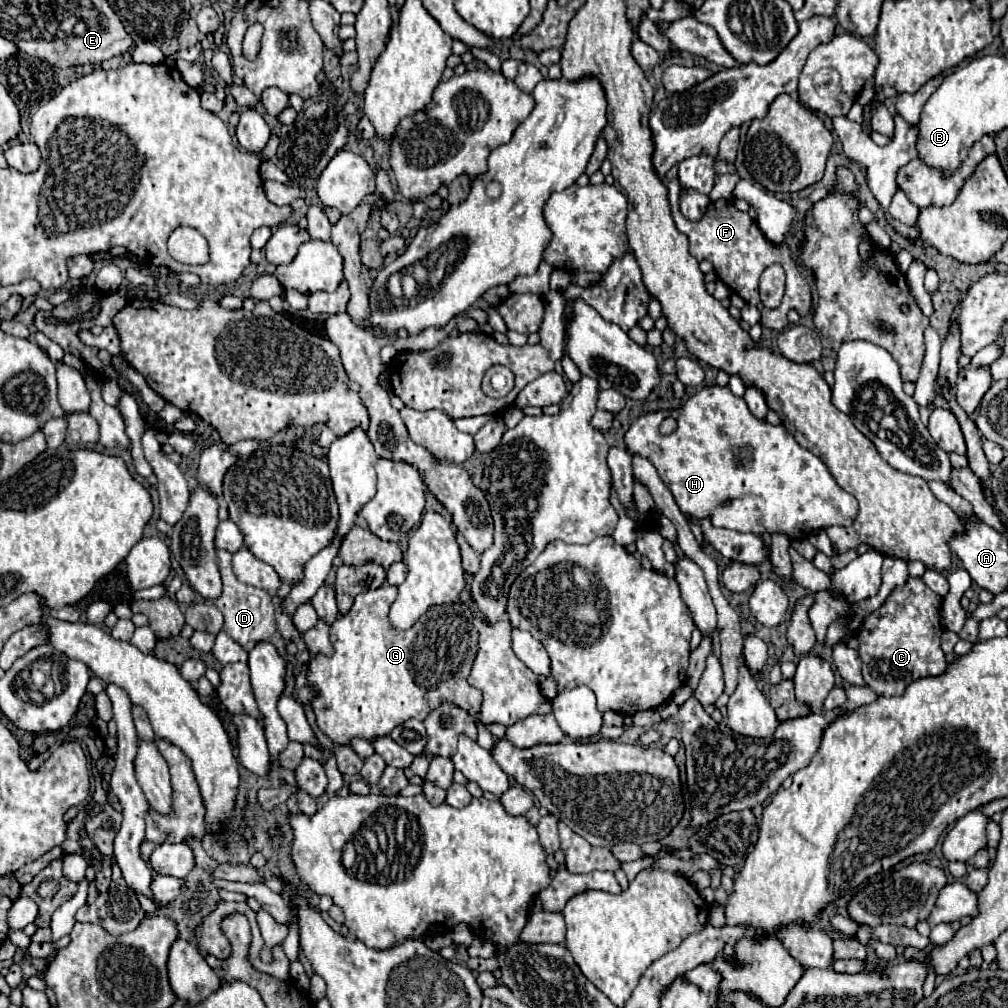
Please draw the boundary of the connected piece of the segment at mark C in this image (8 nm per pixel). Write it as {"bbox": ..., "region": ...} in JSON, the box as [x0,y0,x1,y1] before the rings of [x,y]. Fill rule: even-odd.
{"bbox":[858,577,948,697],"region":[[[910,577],[910,581],[902,587],[896,589],[880,609],[872,611],[868,617],[864,617],[860,629],[858,629],[858,641],[860,641],[860,659],[862,659],[862,675],[866,685],[876,691],[878,695],[884,697],[894,697],[902,695],[904,689],[924,677],[938,677],[946,673],[948,661],[944,651],[940,649],[940,635],[942,635],[942,623],[940,623],[940,605],[942,597],[934,593],[930,587],[920,577]]]}

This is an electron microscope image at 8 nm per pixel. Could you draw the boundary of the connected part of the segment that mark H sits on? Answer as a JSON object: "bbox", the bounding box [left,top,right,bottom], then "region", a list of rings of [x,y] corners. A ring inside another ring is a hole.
{"bbox":[624,387,858,539],"region":[[[702,387],[678,409],[660,409],[638,417],[626,431],[624,441],[632,455],[646,457],[656,467],[660,479],[672,491],[674,501],[684,515],[692,515],[696,519],[708,517],[714,527],[754,533],[758,537],[762,533],[782,533],[788,539],[804,539],[812,531],[826,529],[830,525],[848,527],[858,515],[858,501],[834,481],[826,463],[808,449],[800,447],[782,423],[772,425],[766,419],[754,417],[746,401],[734,395],[730,387]],[[666,417],[674,417],[678,427],[670,435],[660,435],[658,427]]]}

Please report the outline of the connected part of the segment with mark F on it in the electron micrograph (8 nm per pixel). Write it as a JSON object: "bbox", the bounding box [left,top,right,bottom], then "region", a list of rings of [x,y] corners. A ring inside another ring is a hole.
{"bbox":[664,178,810,331],"region":[[[678,178],[668,180],[664,179],[664,184],[668,185],[670,189],[670,207],[672,207],[672,215],[674,215],[674,221],[676,221],[676,227],[688,235],[690,239],[690,255],[696,257],[698,261],[702,259],[708,259],[712,265],[714,265],[714,271],[718,275],[718,279],[722,283],[726,283],[734,293],[738,293],[746,303],[750,305],[756,305],[756,289],[758,289],[758,281],[760,281],[760,275],[762,271],[772,265],[772,263],[780,263],[784,267],[784,273],[786,273],[786,293],[782,297],[782,303],[780,307],[776,309],[768,309],[768,307],[762,307],[760,313],[762,313],[762,325],[768,327],[768,329],[776,329],[776,331],[782,331],[788,327],[788,319],[786,319],[786,313],[788,309],[796,309],[800,315],[806,315],[810,313],[810,287],[806,283],[806,279],[802,277],[800,269],[798,269],[798,263],[796,259],[792,257],[792,251],[786,247],[786,245],[774,245],[770,243],[762,231],[758,229],[756,221],[750,219],[748,213],[742,213],[738,211],[732,201],[726,201],[726,199],[720,199],[720,201],[714,201],[708,205],[708,211],[704,213],[704,217],[696,223],[692,221],[686,221],[684,215],[682,215],[679,208],[679,196],[680,196],[680,183]]]}

